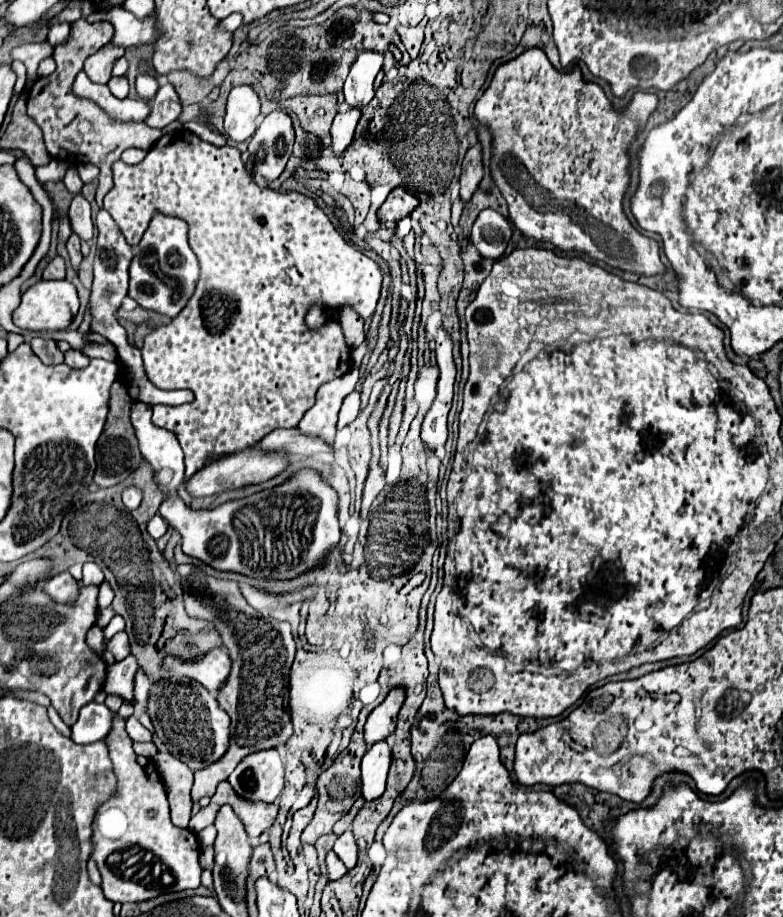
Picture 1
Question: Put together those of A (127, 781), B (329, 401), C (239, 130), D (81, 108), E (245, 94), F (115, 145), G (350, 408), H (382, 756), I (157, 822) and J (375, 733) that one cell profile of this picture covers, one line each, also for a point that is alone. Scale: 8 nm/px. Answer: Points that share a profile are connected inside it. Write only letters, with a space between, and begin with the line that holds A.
A I
B
C E
D F
G
H
J

